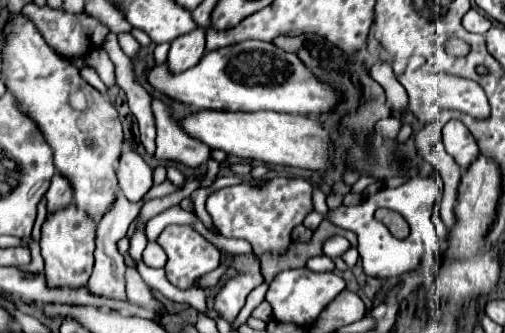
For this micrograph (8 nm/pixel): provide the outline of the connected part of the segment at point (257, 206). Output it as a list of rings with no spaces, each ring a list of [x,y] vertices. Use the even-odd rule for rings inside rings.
[[[276,176],[267,182],[263,188],[251,188],[245,184],[239,186],[229,186],[217,190],[217,194],[211,194],[207,198],[205,208],[213,220],[217,220],[217,228],[221,234],[231,236],[231,238],[243,238],[253,244],[255,256],[261,256],[263,252],[273,252],[273,254],[283,254],[287,246],[291,244],[291,230],[303,222],[305,214],[313,208],[311,204],[311,192],[313,186],[303,178],[289,178]]]

